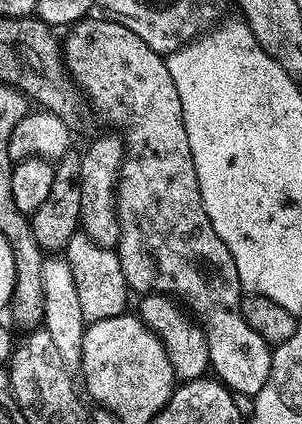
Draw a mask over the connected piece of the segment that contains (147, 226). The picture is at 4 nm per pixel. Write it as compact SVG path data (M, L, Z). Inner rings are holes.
M84 18L76 24L70 25L68 32L71 33L68 34L67 40L65 36L65 59L68 72L75 79L75 83L83 89L83 95L87 97L88 101L104 117L107 115L113 123L120 124L127 131L123 169L119 172L119 187L117 189L117 215L121 226L121 238L119 239L117 251L121 262L121 270L127 279L128 289L132 293L139 292L138 294L166 292L168 295L180 298L194 312L199 323L203 326L203 332L209 342L210 371L225 387L230 388L236 397L244 398L243 396L248 396L248 398L254 398L263 389L271 374L273 348L272 345L265 342L265 338L261 338L261 334L257 334L257 330L253 330L253 326L249 326L249 322L245 322L245 318L241 314L241 302L245 293L243 284L237 274L237 262L233 262L233 254L229 254L229 246L225 246L225 242L221 242L221 238L217 238L217 230L213 230L213 222L209 222L209 214L205 214L205 206L201 202L201 186L197 186L197 170L193 166L193 150L189 150L189 134L185 134L185 122L181 114L181 97L177 95L177 85L173 83L173 77L169 75L169 66L164 53L145 46L145 42L141 42L141 38L137 38L137 34L133 34L133 30L129 30L118 19L91 19Z

